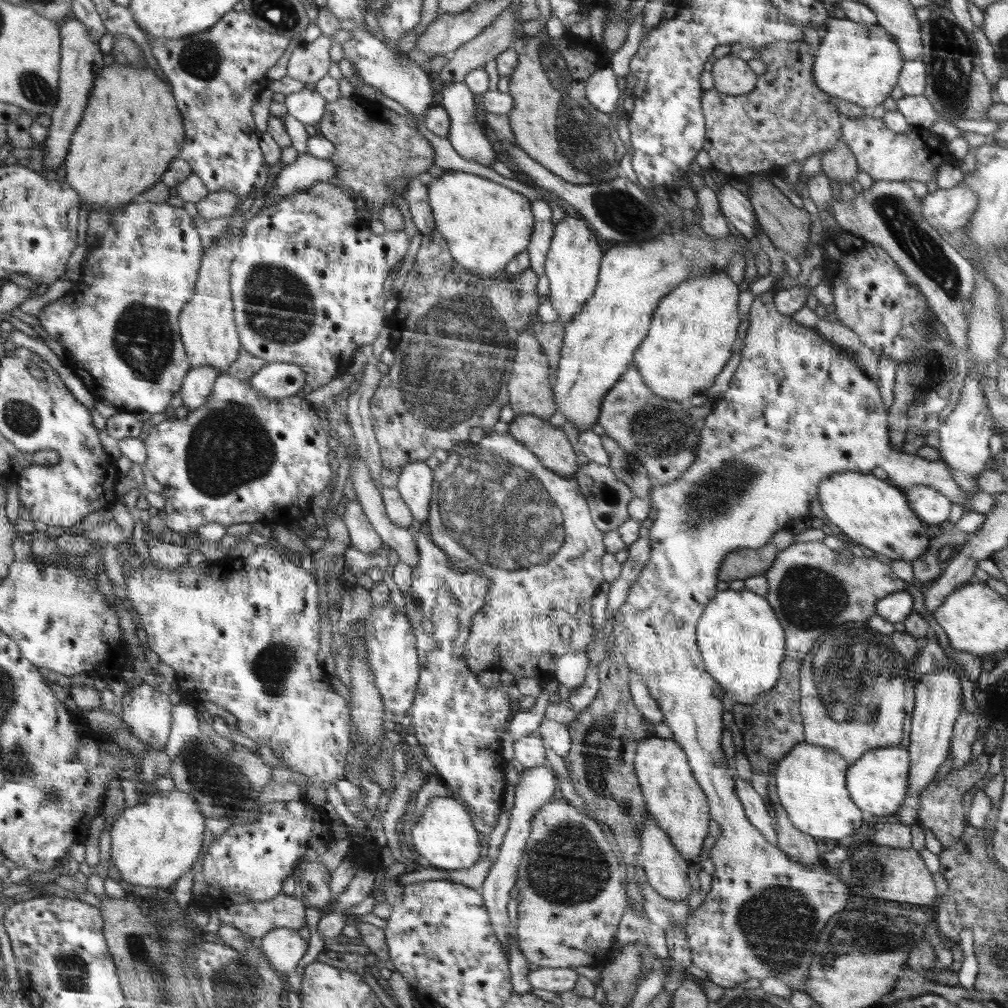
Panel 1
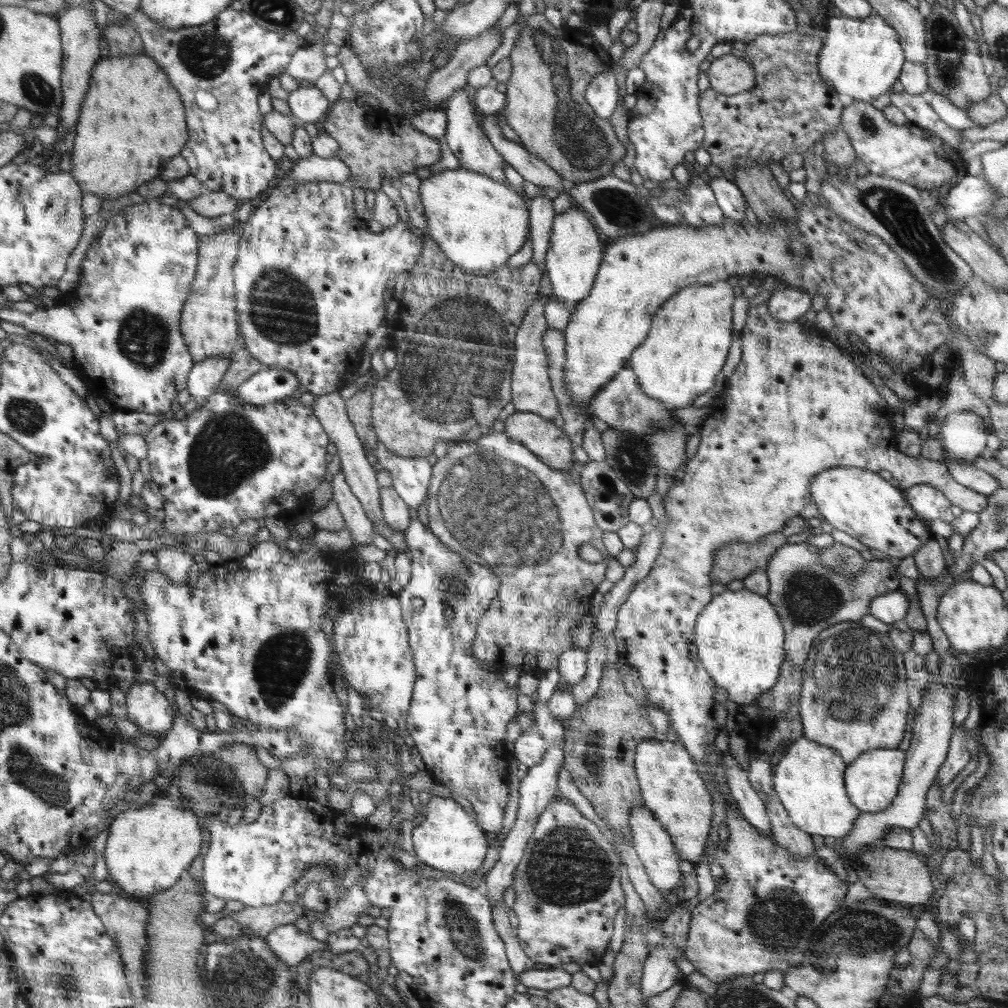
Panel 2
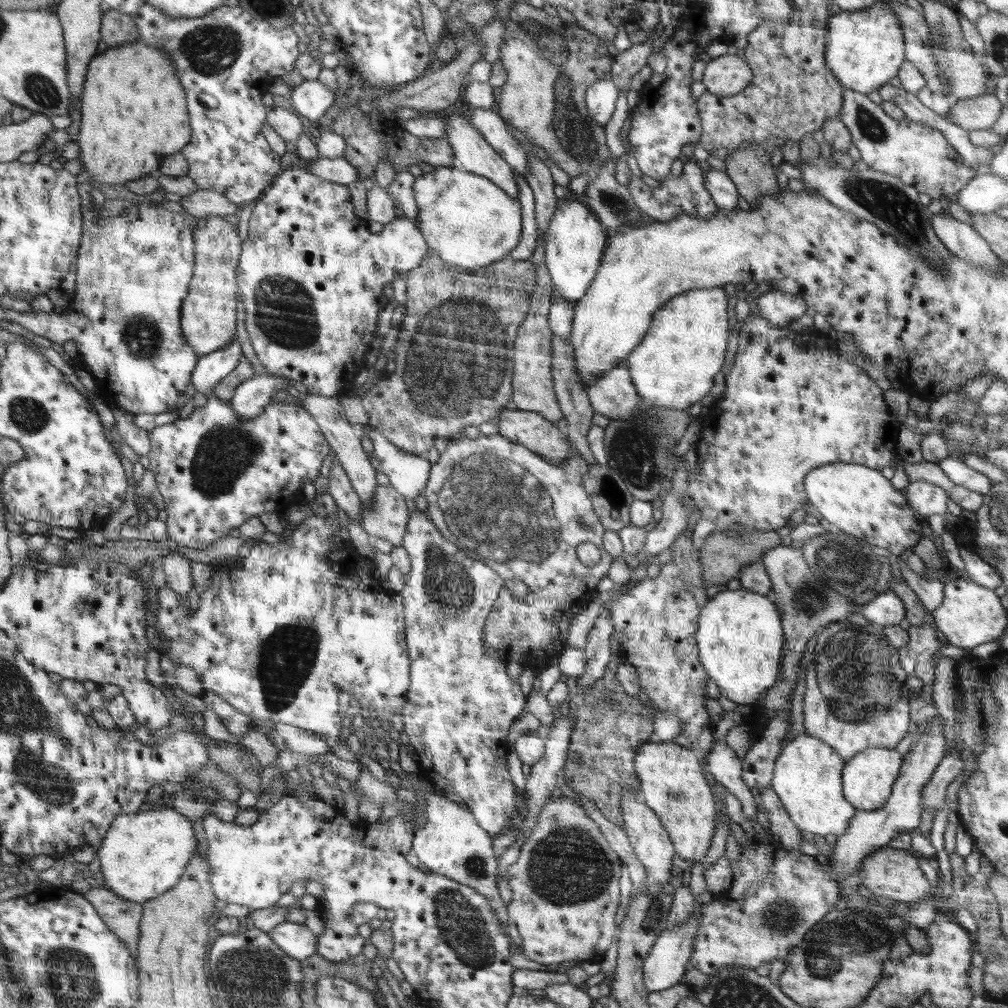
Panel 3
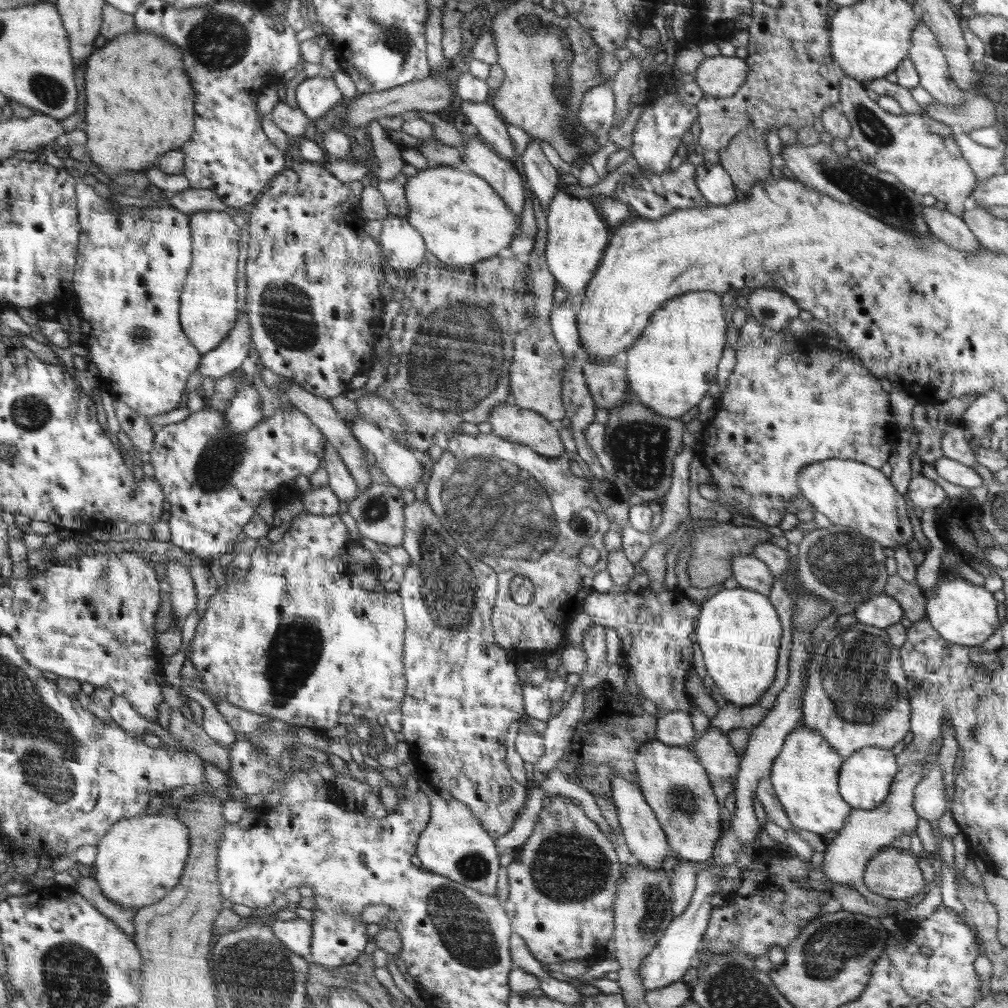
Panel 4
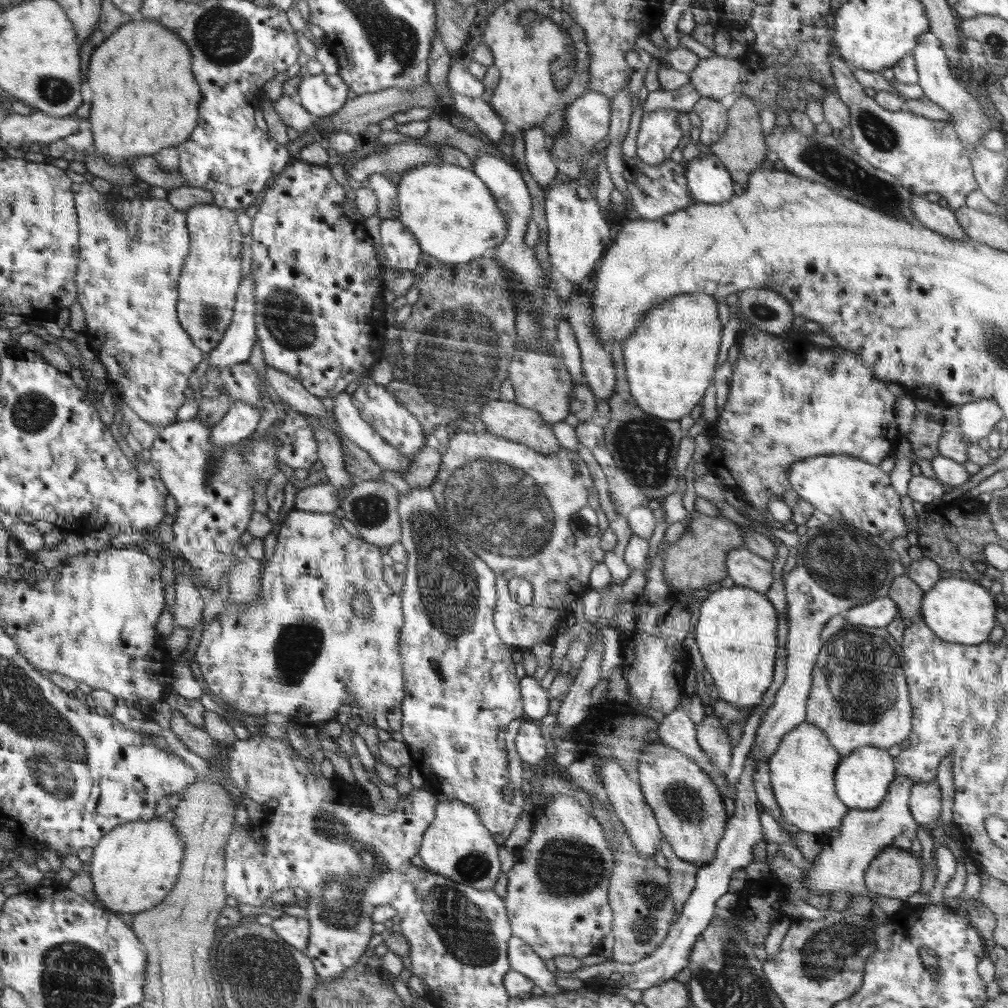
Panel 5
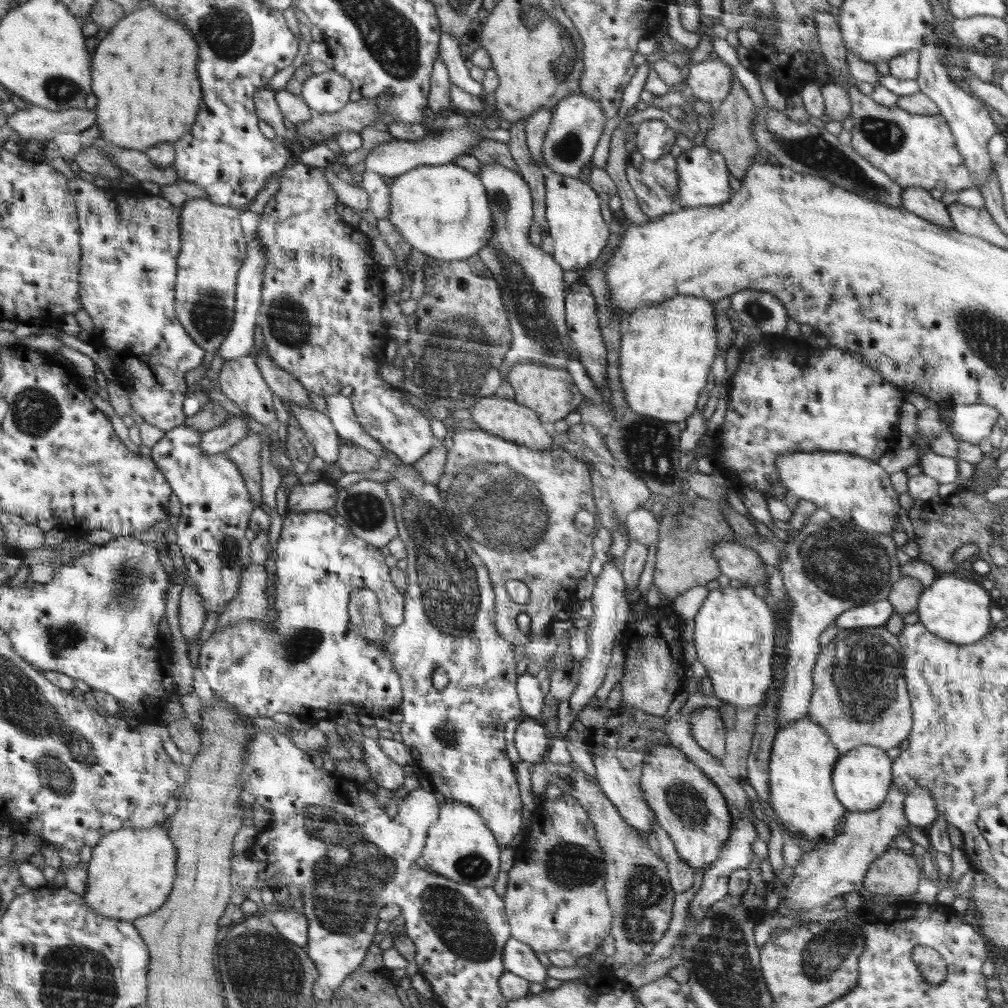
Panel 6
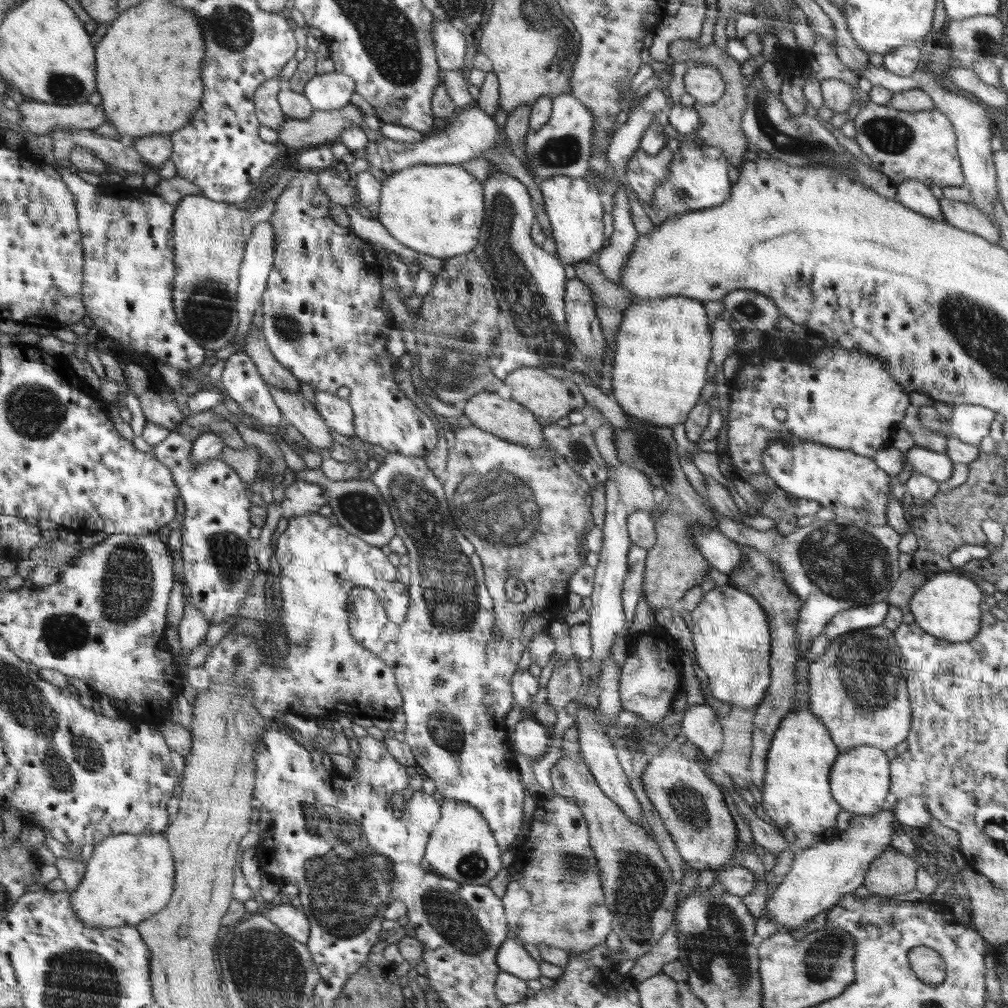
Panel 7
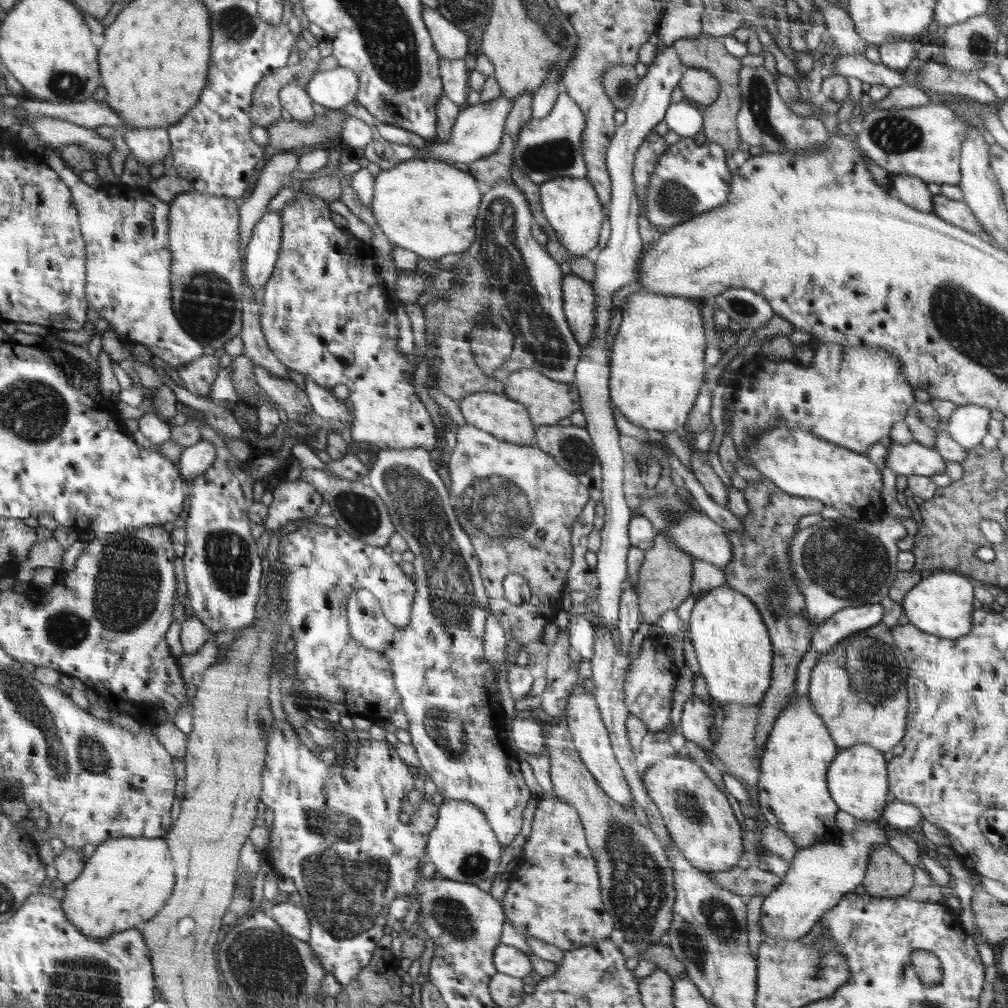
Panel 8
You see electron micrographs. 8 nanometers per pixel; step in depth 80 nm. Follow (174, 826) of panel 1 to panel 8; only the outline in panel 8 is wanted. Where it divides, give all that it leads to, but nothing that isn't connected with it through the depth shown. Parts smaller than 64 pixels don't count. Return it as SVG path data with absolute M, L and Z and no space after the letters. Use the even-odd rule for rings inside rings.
M120 837L109 839L98 845L94 853L85 860L82 872L75 881L65 886L65 914L83 934L90 938L108 938L111 934L140 927L160 912L171 895L175 883L175 864L164 837Z

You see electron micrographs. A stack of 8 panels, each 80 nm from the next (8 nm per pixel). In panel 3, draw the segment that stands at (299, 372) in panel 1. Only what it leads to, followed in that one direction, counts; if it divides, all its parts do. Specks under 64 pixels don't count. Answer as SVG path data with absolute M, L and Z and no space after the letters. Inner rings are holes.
M278 374L254 375L239 384L234 391L233 397L229 400L229 405L233 411L241 418L253 418L257 414L262 414L262 408L266 404L272 404L272 396L276 392L286 392L288 380Z

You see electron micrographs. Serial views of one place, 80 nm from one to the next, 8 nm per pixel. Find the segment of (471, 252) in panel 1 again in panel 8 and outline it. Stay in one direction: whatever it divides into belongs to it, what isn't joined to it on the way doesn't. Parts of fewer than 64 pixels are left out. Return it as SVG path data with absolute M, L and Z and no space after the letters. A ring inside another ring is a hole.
M406 159L392 165L392 168L381 169L378 176L374 177L373 196L370 210L389 242L424 258L436 260L449 254L461 253L468 249L476 238L476 220L480 214L484 192L472 174L460 171L448 162Z

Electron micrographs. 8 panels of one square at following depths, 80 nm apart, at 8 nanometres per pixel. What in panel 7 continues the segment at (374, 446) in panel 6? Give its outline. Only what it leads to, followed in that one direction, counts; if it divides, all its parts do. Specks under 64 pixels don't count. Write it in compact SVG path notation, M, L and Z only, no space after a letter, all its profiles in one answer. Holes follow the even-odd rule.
M314 390L315 407L325 423L344 436L356 438L356 424L353 422L353 407L348 399L334 393Z

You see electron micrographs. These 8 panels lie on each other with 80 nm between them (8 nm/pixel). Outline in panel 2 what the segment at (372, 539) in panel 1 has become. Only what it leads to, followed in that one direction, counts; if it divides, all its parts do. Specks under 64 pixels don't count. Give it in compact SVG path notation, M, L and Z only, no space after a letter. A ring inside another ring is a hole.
M341 470L333 476L331 488L333 488L333 499L351 532L353 547L368 546L372 543L372 531L375 529L373 522L366 516L361 502L351 491Z

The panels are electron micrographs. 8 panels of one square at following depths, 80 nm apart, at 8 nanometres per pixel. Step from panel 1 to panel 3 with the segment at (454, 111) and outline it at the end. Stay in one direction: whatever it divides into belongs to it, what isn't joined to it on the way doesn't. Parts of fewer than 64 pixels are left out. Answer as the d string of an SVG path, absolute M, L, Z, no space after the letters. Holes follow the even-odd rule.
M461 112L446 113L447 128L445 130L445 138L450 144L450 148L455 152L455 157L462 164L464 170L482 175L484 178L489 178L490 182L497 183L510 198L516 199L519 195L519 190L514 178L512 167L486 143L485 136L473 126L473 123L465 119Z

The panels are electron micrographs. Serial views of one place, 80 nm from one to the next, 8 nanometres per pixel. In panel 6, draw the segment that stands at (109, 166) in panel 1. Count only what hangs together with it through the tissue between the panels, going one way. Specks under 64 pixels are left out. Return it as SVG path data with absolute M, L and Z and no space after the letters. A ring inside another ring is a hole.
M146 4L125 15L107 32L93 56L93 94L98 98L94 110L100 139L118 150L144 151L162 142L178 142L196 122L202 101L197 76L199 48L187 26Z

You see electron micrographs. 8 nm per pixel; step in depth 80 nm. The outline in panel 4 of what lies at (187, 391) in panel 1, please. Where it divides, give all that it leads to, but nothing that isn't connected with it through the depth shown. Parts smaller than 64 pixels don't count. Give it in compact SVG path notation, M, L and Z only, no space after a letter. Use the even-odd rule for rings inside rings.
M245 306L245 311L238 315L236 326L221 345L202 357L201 365L198 367L202 380L216 380L241 368L240 365L248 357L251 341L251 326Z

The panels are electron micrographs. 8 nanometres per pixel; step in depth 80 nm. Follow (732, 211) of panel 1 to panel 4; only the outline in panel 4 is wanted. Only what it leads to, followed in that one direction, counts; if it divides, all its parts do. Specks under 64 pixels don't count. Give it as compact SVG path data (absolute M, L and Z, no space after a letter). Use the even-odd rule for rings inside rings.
M704 161L696 165L695 183L706 202L712 205L732 205L736 198L736 188L728 172L720 163Z

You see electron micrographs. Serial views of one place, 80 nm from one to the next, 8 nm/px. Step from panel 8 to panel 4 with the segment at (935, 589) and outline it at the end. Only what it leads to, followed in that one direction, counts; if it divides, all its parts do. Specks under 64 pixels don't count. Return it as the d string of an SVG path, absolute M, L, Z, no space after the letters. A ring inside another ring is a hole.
M964 577L939 583L936 594L926 598L926 620L944 640L954 645L980 646L1000 628L1000 602L994 599L992 592L983 586L975 586Z

